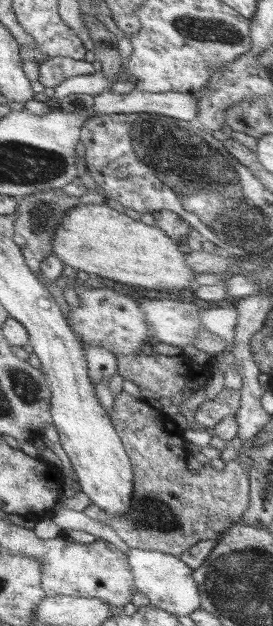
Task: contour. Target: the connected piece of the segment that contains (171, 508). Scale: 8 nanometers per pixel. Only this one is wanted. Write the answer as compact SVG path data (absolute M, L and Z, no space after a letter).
M124 391L112 395L108 417L132 469L132 505L124 509L124 515L110 517L110 529L130 549L160 551L178 557L200 541L216 541L230 525L240 523L250 505L250 487L254 481L248 481L238 461L230 461L222 471L214 471L210 465L200 471L188 471L184 431L178 429L172 417Z

